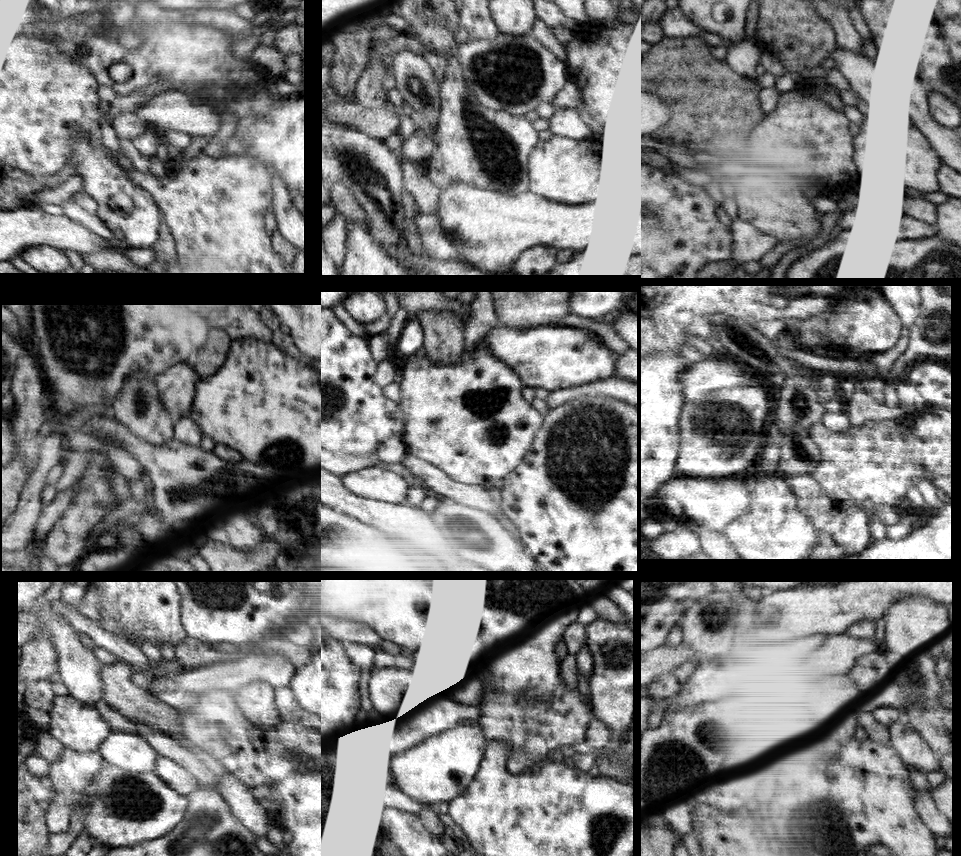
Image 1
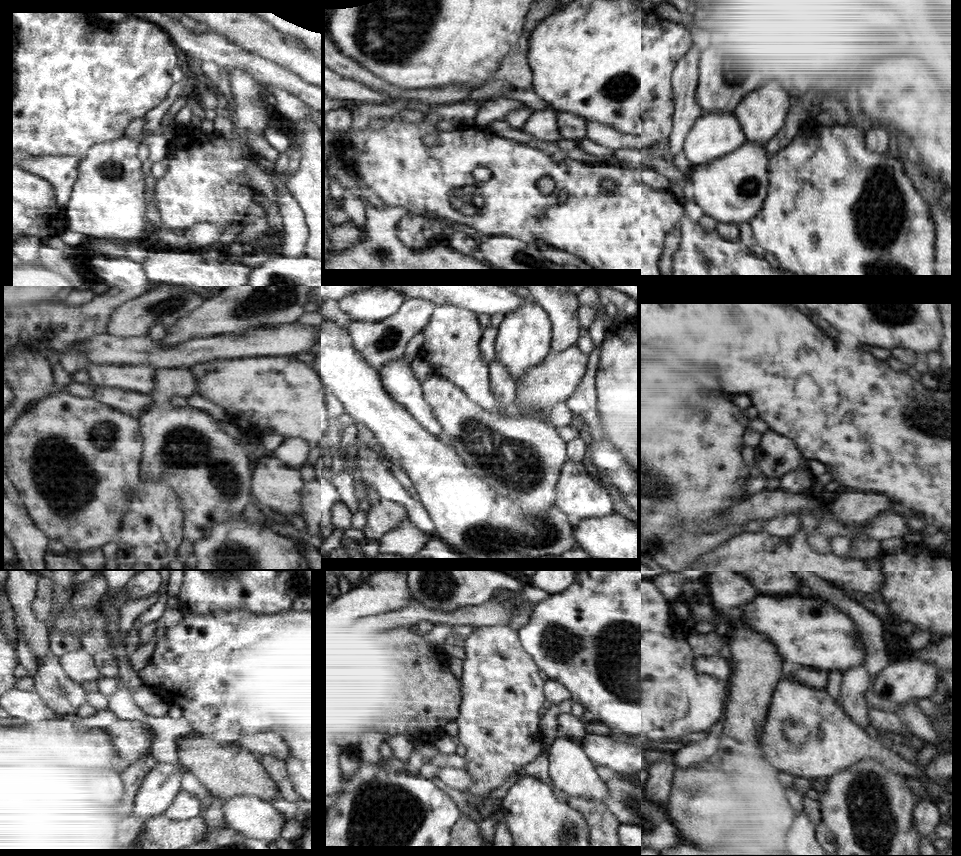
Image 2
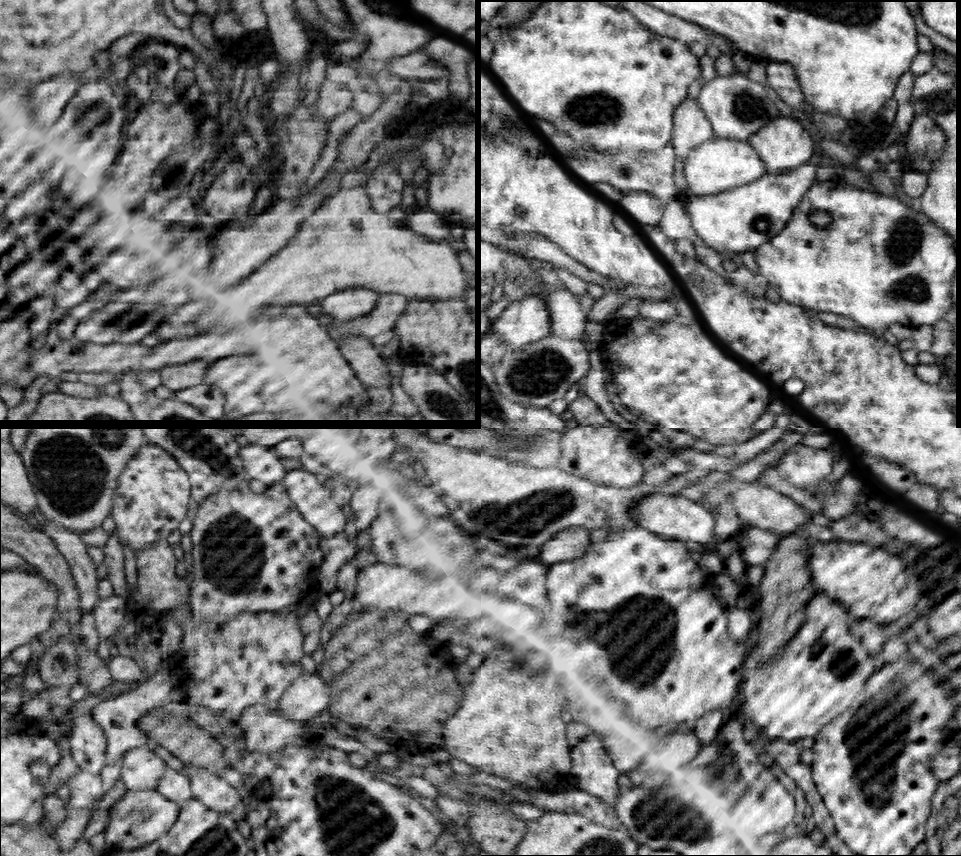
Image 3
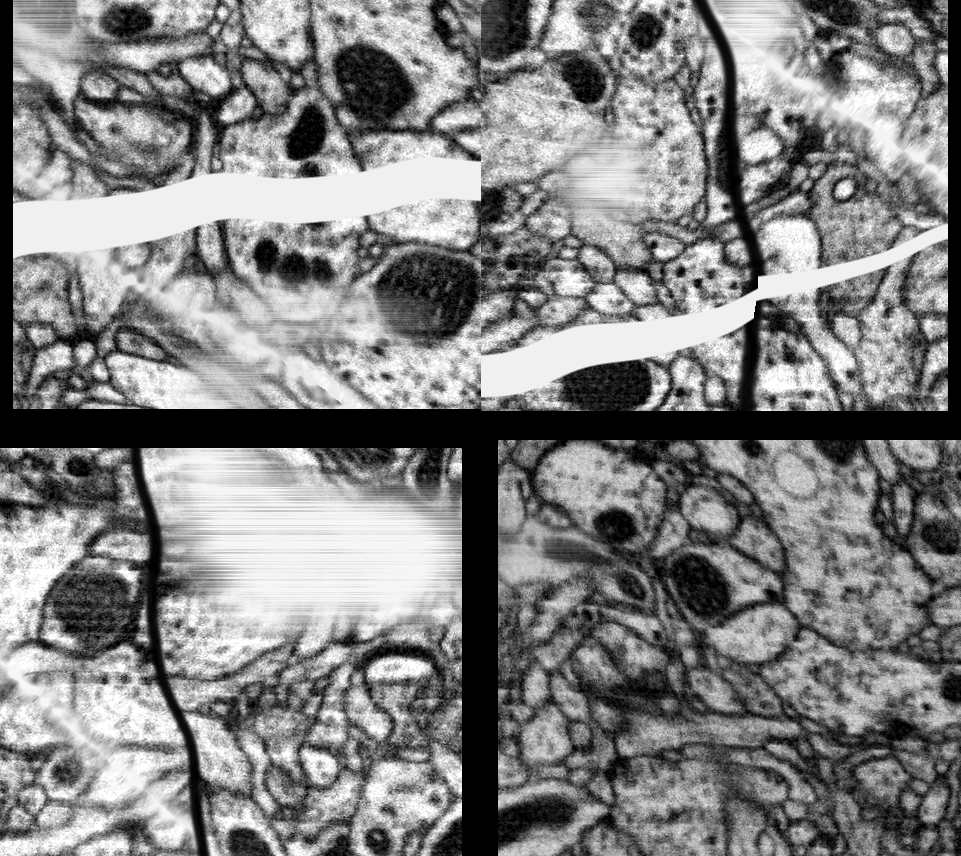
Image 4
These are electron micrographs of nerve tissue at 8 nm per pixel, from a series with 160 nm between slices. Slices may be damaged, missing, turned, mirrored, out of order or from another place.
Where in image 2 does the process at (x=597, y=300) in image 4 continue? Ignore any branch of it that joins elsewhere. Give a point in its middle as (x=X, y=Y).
(x=159, y=790)

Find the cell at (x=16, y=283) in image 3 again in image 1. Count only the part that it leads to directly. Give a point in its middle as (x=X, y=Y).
(x=682, y=542)

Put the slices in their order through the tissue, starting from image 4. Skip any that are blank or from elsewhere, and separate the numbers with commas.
4, 1, 3, 2

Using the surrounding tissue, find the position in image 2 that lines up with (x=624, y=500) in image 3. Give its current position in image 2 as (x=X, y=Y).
(x=600, y=530)

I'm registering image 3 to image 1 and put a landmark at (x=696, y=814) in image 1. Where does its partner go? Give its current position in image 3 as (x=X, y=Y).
(x=117, y=535)

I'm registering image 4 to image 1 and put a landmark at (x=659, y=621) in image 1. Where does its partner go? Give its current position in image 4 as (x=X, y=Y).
(x=24, y=765)

